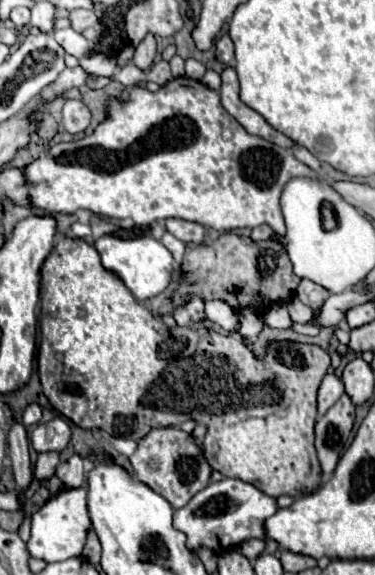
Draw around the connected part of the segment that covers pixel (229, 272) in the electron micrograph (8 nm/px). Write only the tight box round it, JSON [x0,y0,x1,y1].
[145,232,299,318]

